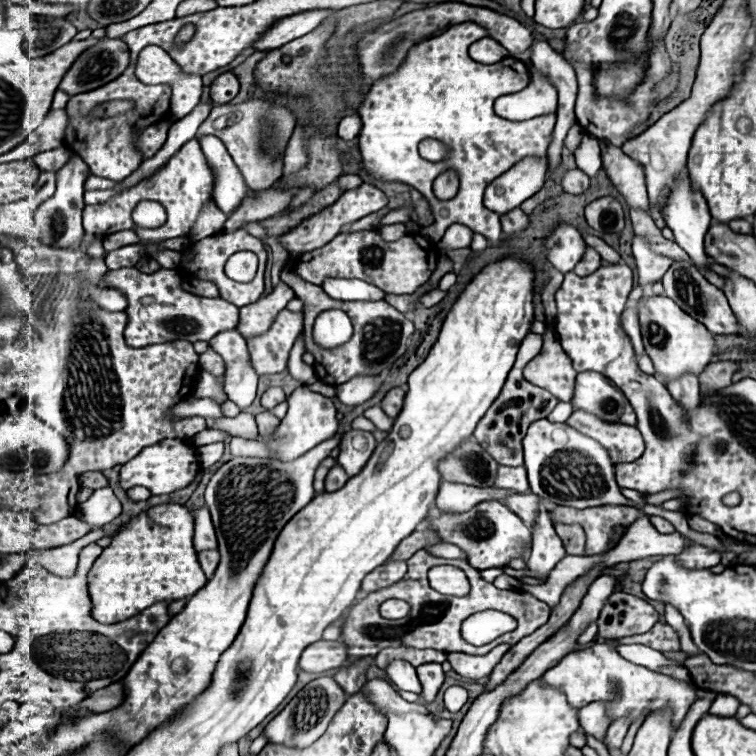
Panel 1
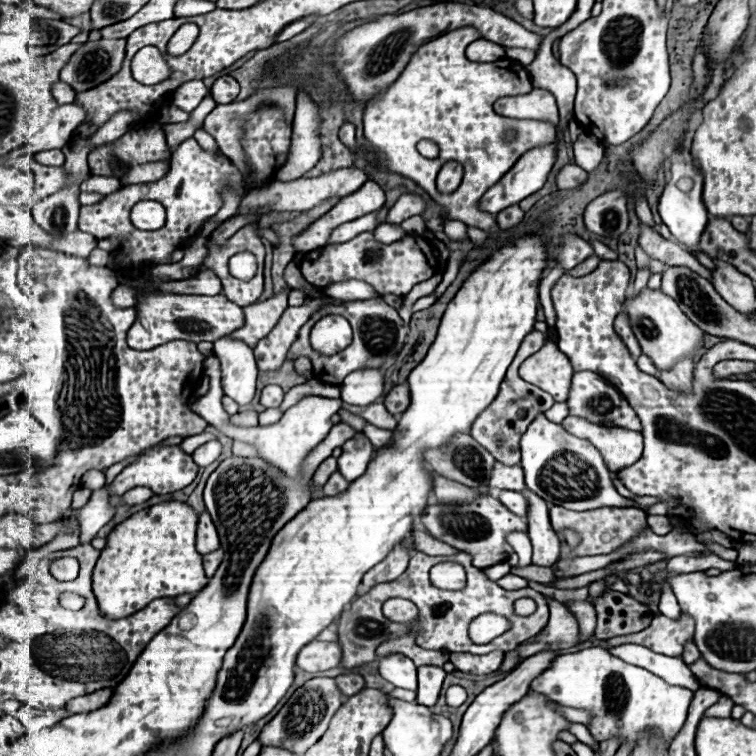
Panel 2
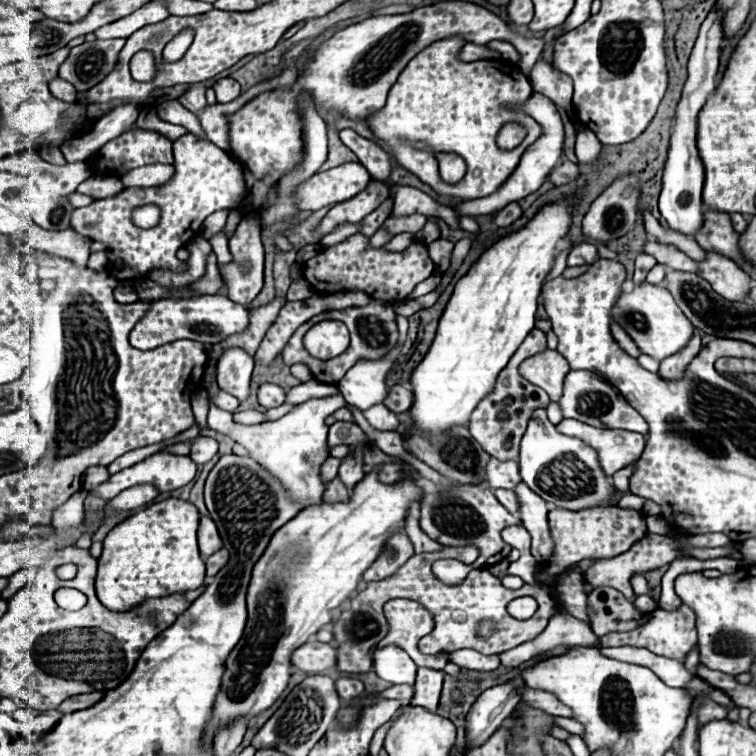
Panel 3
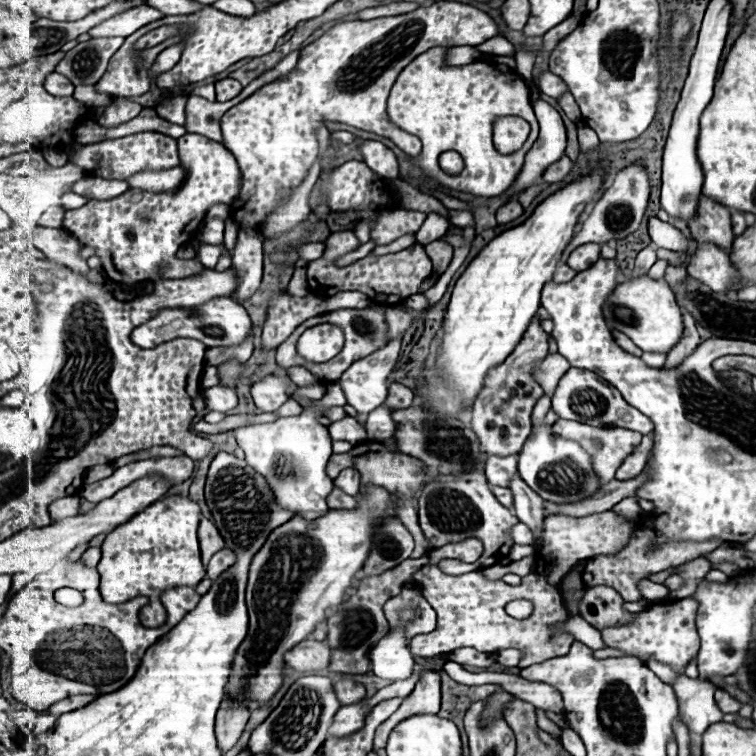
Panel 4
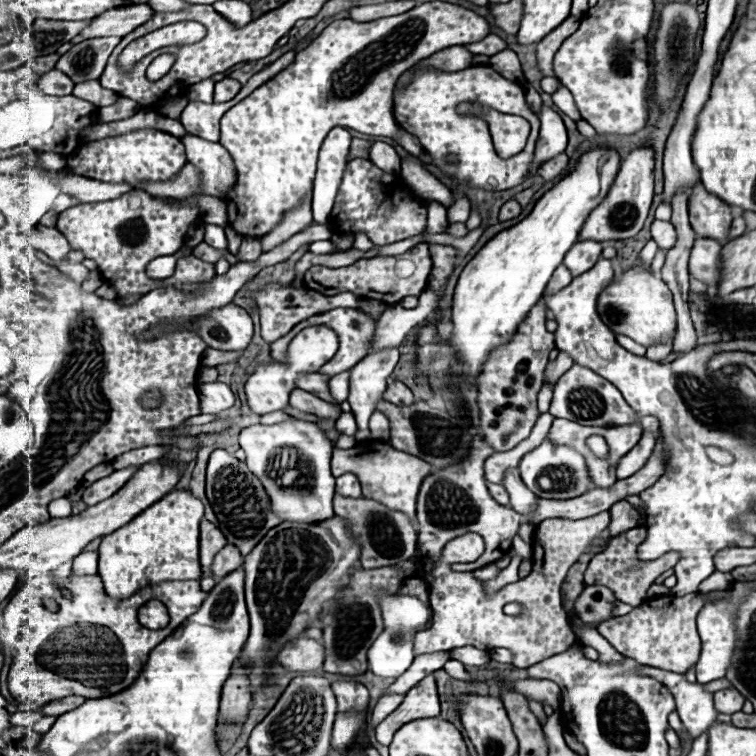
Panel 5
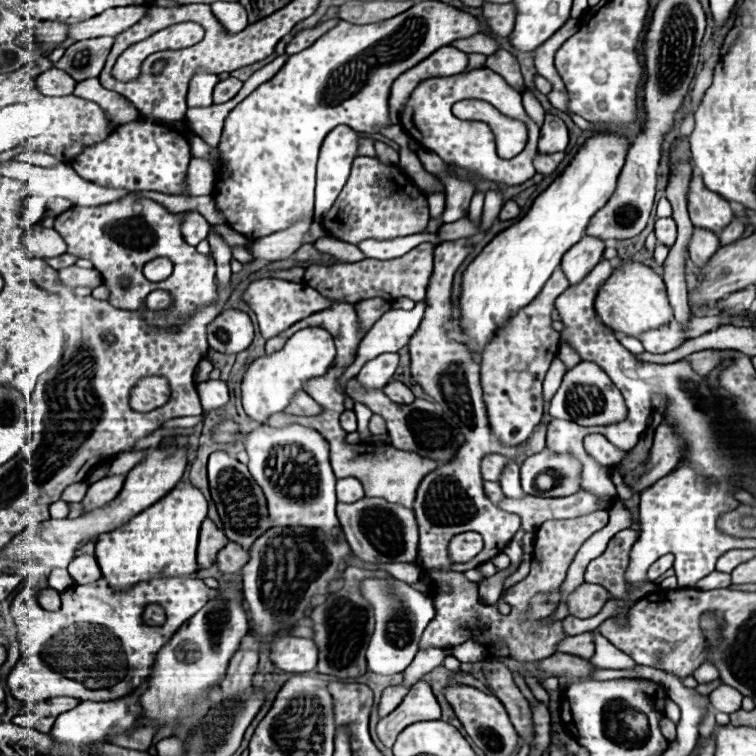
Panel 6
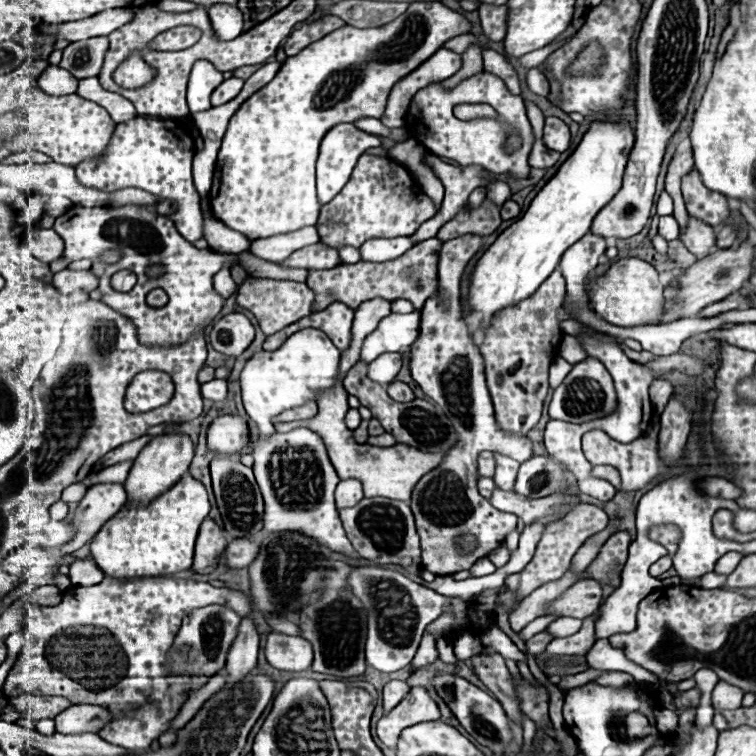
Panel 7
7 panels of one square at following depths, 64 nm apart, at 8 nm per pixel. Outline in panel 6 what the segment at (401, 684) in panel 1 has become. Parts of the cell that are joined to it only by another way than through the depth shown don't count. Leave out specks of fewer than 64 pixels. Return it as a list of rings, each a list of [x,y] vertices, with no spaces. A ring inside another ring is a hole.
[[[370,578],[362,582],[362,594],[372,604],[374,616],[376,616],[376,630],[372,634],[366,658],[370,660],[370,668],[374,674],[392,676],[404,672],[410,662],[414,660],[418,652],[418,640],[428,626],[428,622],[434,618],[436,610],[432,604],[432,594],[422,594],[414,588],[410,588],[402,580],[376,580]]]

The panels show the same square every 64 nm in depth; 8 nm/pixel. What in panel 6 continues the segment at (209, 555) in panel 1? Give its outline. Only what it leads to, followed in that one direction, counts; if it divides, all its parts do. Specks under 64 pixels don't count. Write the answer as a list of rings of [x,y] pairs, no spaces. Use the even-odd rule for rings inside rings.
[[[228,542],[226,548],[222,548],[220,554],[216,556],[216,566],[222,574],[240,572],[246,562],[248,562],[248,550],[244,550],[240,544],[234,542]]]

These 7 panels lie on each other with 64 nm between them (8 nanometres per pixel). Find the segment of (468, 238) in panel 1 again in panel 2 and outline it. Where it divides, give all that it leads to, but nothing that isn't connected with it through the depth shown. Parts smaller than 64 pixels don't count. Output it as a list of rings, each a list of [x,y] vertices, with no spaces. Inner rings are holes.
[[[456,220],[446,222],[444,232],[446,232],[446,236],[448,236],[450,240],[454,240],[454,242],[464,242],[464,240],[468,238],[468,226],[462,224],[462,222],[456,222]]]

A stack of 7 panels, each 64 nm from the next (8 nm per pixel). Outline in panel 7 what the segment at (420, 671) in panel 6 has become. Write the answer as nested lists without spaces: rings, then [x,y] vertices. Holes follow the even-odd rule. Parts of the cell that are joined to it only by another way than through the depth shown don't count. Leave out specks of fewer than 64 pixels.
[[[424,634],[424,638],[422,638],[422,642],[420,642],[420,648],[418,648],[418,652],[416,652],[416,656],[414,656],[412,664],[410,664],[410,670],[416,672],[416,670],[420,670],[420,668],[426,668],[426,666],[432,664],[434,660],[438,660],[436,642],[434,642],[434,638],[432,638],[430,634]]]

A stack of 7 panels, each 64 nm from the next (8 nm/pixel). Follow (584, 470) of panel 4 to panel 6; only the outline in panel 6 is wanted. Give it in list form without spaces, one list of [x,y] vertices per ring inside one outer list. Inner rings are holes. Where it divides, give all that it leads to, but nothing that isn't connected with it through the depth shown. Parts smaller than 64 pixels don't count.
[[[555,357],[548,368],[548,374],[546,374],[546,380],[544,380],[544,386],[542,386],[542,394],[544,394],[544,406],[550,404],[550,398],[554,396],[554,392],[558,390],[560,382],[562,382],[562,376],[564,376],[566,368],[564,364]],[[544,448],[538,454],[528,456],[522,466],[520,466],[520,482],[524,492],[532,494],[532,496],[550,496],[550,498],[560,498],[560,496],[570,496],[582,490],[580,482],[580,470],[582,464],[578,458],[570,456],[570,454],[556,454],[548,448]],[[538,474],[550,474],[556,484],[552,490],[542,492],[536,488],[534,480]]]

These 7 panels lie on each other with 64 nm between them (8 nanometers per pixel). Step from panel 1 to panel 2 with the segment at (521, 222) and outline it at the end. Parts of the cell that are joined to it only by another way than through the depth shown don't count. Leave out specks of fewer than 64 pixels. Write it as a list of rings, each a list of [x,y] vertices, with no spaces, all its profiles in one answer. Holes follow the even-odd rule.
[[[510,206],[510,208],[502,210],[502,214],[496,216],[498,226],[500,226],[502,230],[508,230],[508,228],[518,226],[518,224],[522,222],[522,218],[524,218],[524,212],[522,212],[518,206]]]

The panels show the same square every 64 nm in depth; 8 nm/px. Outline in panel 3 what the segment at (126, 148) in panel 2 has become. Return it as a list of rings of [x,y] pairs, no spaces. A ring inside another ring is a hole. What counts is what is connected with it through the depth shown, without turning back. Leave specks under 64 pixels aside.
[[[130,130],[130,132],[124,132],[122,136],[114,138],[106,146],[102,146],[98,152],[94,152],[94,158],[88,164],[96,174],[120,178],[126,172],[130,172],[132,168],[140,168],[140,166],[148,166],[148,164],[172,164],[172,162],[174,162],[172,142],[166,136],[162,136],[154,130]]]

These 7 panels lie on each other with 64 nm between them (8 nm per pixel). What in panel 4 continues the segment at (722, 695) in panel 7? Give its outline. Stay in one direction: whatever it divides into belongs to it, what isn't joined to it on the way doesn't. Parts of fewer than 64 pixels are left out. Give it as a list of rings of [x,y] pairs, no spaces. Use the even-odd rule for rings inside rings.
[[[720,688],[716,690],[716,702],[718,702],[720,710],[726,712],[726,714],[728,714],[728,712],[738,712],[740,706],[742,706],[742,704],[736,702],[736,700],[726,692],[726,690],[720,690]]]

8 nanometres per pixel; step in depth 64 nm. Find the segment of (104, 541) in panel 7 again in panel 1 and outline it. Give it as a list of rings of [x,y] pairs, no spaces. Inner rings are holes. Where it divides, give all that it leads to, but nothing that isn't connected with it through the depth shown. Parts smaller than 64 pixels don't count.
[[[180,504],[154,506],[132,518],[88,572],[92,618],[102,624],[116,624],[156,602],[174,602],[196,594],[206,584],[206,576],[192,546],[192,530],[192,512]]]

